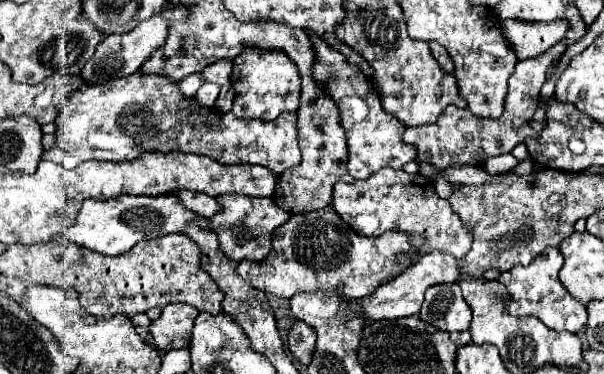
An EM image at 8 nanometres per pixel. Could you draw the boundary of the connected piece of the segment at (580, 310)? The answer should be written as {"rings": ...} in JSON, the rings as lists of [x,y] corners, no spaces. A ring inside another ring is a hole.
{"rings":[[[549,246],[529,266],[517,266],[517,268],[511,268],[509,272],[503,272],[499,282],[507,288],[507,294],[509,294],[509,302],[507,302],[509,314],[535,316],[541,322],[545,322],[545,326],[549,326],[551,330],[577,334],[587,322],[587,308],[581,306],[577,300],[573,300],[573,296],[559,282],[557,274],[561,266],[563,266],[563,256],[559,248]]]}

